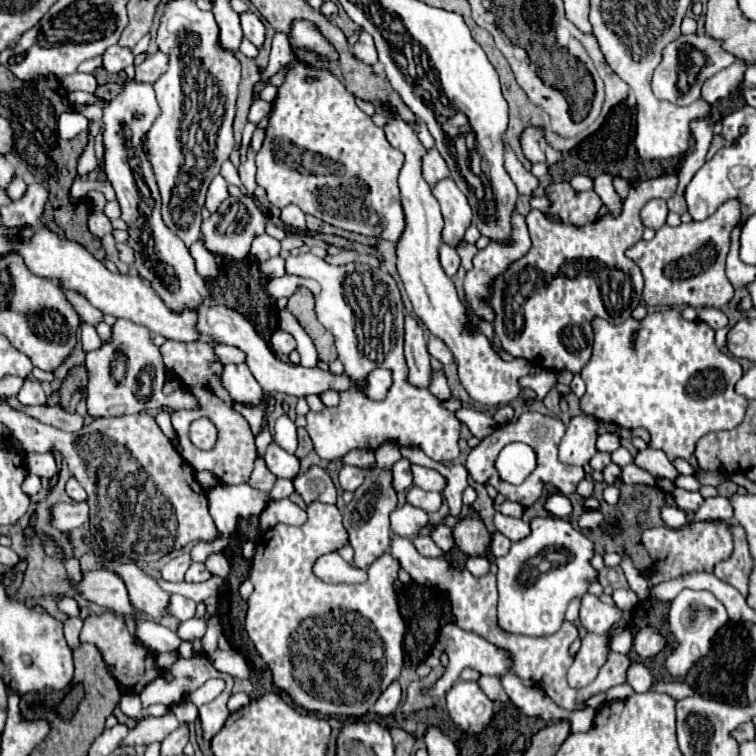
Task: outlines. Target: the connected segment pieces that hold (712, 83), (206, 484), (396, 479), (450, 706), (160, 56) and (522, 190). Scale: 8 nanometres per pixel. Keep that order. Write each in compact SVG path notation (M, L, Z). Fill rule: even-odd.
M735 62L735 64L731 64L727 70L721 70L719 74L711 76L711 78L703 84L701 98L703 98L705 102L711 102L711 104L715 104L715 102L721 100L721 98L727 98L727 96L737 88L737 84L741 82L745 68L747 68L745 64Z
M197 470L197 472L195 472L195 480L199 482L199 486L203 486L205 492L209 492L209 490L219 482L219 480L217 480L211 472L207 472L207 470Z
M401 458L401 460L397 460L397 462L389 468L391 474L393 474L393 488L395 488L397 492L409 490L411 484L413 484L413 476L411 476L409 466L411 466L411 462L409 462L407 458Z
M459 680L445 696L447 712L451 720L469 734L479 734L485 730L493 718L493 702L481 692L477 682Z
M161 50L153 56L149 56L143 64L137 66L135 70L135 80L141 80L141 82L157 82L159 74L165 74L167 72L167 54L163 54Z
M503 142L503 144L507 146L505 166L507 166L507 172L509 172L511 180L513 180L513 184L517 186L519 194L527 194L527 196L531 196L533 190L539 186L539 180L537 180L531 172L527 172L527 170L523 168L523 164L517 160L517 156L515 156L515 152L509 148L509 144L507 144L507 142Z

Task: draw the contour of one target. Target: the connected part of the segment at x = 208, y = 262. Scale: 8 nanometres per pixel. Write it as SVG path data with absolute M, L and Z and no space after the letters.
M201 240L195 242L195 244L191 246L191 252L193 252L193 256L195 256L195 264L197 264L197 268L217 268L215 258L211 256L211 252L207 252L207 250L203 248Z

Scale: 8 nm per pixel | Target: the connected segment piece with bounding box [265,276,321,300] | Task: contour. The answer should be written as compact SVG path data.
M281 276L281 278L271 278L265 286L265 292L269 294L269 298L273 300L279 300L279 298L289 298L295 288L299 286L307 286L313 290L313 294L319 294L319 286L317 284L311 284L311 280L303 280L303 278L297 278L297 276Z

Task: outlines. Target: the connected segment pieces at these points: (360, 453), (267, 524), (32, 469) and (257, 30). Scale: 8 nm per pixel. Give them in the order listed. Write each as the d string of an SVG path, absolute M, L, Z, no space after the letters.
M351 450L349 454L343 456L343 462L349 466L369 470L371 466L375 466L375 454L371 450Z
M289 498L269 500L265 510L259 515L259 532L267 532L271 526L277 524L301 526L303 522L307 522L307 512L293 504Z
M35 452L35 454L27 454L27 470L29 474L35 474L39 478L51 478L57 472L57 464L53 454Z
M247 12L247 14L241 14L241 26L243 26L245 38L251 40L261 50L263 42L265 42L265 26L263 26L263 22L253 12Z

